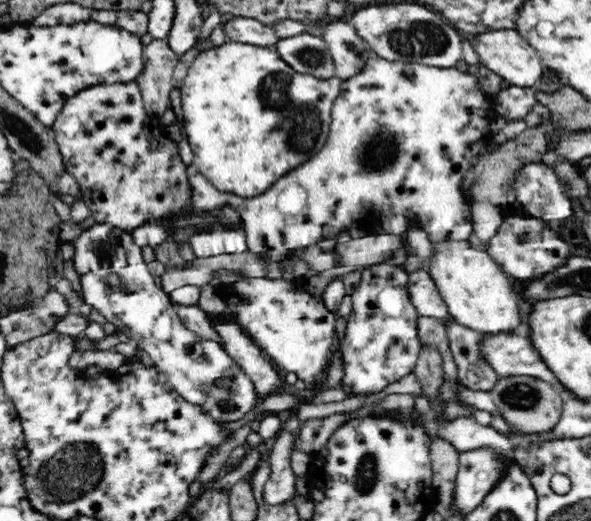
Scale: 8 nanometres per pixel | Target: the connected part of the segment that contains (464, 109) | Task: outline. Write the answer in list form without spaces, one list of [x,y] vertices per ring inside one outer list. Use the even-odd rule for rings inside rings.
[[[369,49],[363,60],[362,68],[359,73],[342,81],[341,91],[331,111],[330,131],[327,136],[325,145],[320,149],[317,155],[313,155],[307,163],[299,165],[295,171],[287,173],[283,179],[279,179],[271,189],[268,189],[263,195],[258,195],[252,198],[242,198],[237,195],[228,194],[227,192],[219,191],[210,181],[207,181],[199,171],[195,171],[195,165],[186,165],[186,173],[188,180],[193,186],[193,208],[195,210],[214,210],[221,207],[221,204],[229,204],[237,213],[239,218],[243,221],[246,234],[246,242],[248,251],[257,255],[259,259],[263,259],[269,263],[271,271],[275,272],[275,267],[281,266],[283,263],[287,264],[287,257],[292,250],[301,249],[302,247],[309,247],[316,244],[323,238],[337,238],[339,233],[348,231],[355,227],[359,221],[363,221],[367,215],[373,213],[378,214],[381,211],[383,216],[389,213],[401,213],[405,218],[413,218],[417,216],[420,227],[424,231],[431,233],[431,243],[440,242],[445,238],[453,240],[468,240],[469,235],[473,233],[473,223],[471,220],[470,203],[471,199],[462,193],[462,177],[468,170],[468,167],[473,161],[473,157],[481,154],[481,146],[493,143],[492,135],[489,130],[489,123],[498,116],[493,107],[493,103],[489,103],[488,97],[479,90],[477,84],[477,77],[472,76],[467,71],[459,72],[454,67],[435,67],[423,63],[403,63],[397,60],[383,59],[373,50]]]

